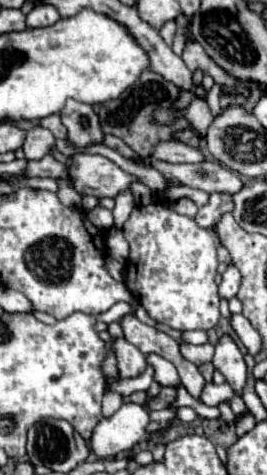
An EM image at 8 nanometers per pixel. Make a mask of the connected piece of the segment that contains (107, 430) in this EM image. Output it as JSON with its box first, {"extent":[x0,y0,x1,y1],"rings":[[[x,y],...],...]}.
{"extent":[91,403,163,459],"rings":[[[123,403],[111,419],[101,419],[91,437],[91,451],[101,459],[133,449],[143,441],[159,437],[163,431],[149,431],[149,411],[137,403]]]}

